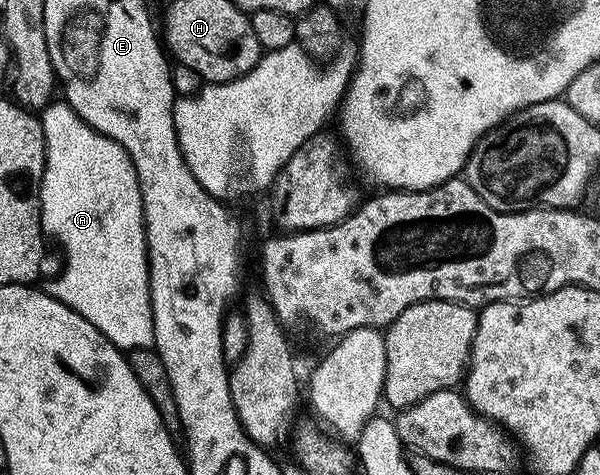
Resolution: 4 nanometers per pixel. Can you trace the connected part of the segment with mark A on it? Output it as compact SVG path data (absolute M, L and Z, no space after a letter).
M64 100L50 101L49 105L40 111L39 117L45 137L45 171L41 177L41 228L50 239L54 238L54 243L58 247L63 244L77 246L77 250L69 250L63 255L65 267L62 268L61 275L50 286L47 286L47 292L55 300L67 304L67 308L79 312L79 316L83 316L83 320L95 324L95 328L99 328L99 332L103 332L103 336L107 336L107 340L111 340L111 344L118 346L122 352L152 347L153 309L149 303L149 255L145 248L145 217L141 207L141 193L135 176L133 159L127 156L125 149L115 140L103 136L98 130L91 129Z

